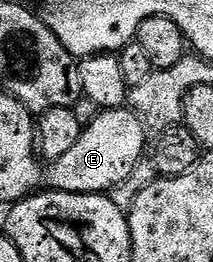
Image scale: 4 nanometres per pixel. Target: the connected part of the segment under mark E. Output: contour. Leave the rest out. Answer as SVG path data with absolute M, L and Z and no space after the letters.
M105 108L101 110L92 123L83 128L83 133L74 143L74 146L66 151L65 155L53 162L50 171L49 186L53 190L62 192L78 192L85 194L103 194L110 191L110 187L122 184L134 171L136 163L142 153L144 143L144 130L140 119L133 114L131 108Z

